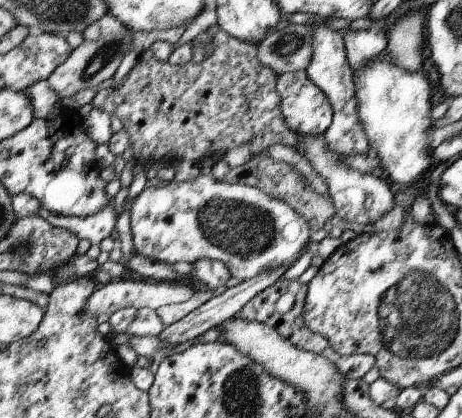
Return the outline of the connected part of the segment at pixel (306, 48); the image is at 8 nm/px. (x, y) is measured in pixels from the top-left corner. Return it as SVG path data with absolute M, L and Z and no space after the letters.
M288 25L270 33L258 43L256 57L278 77L284 73L306 71L312 59L312 27Z

